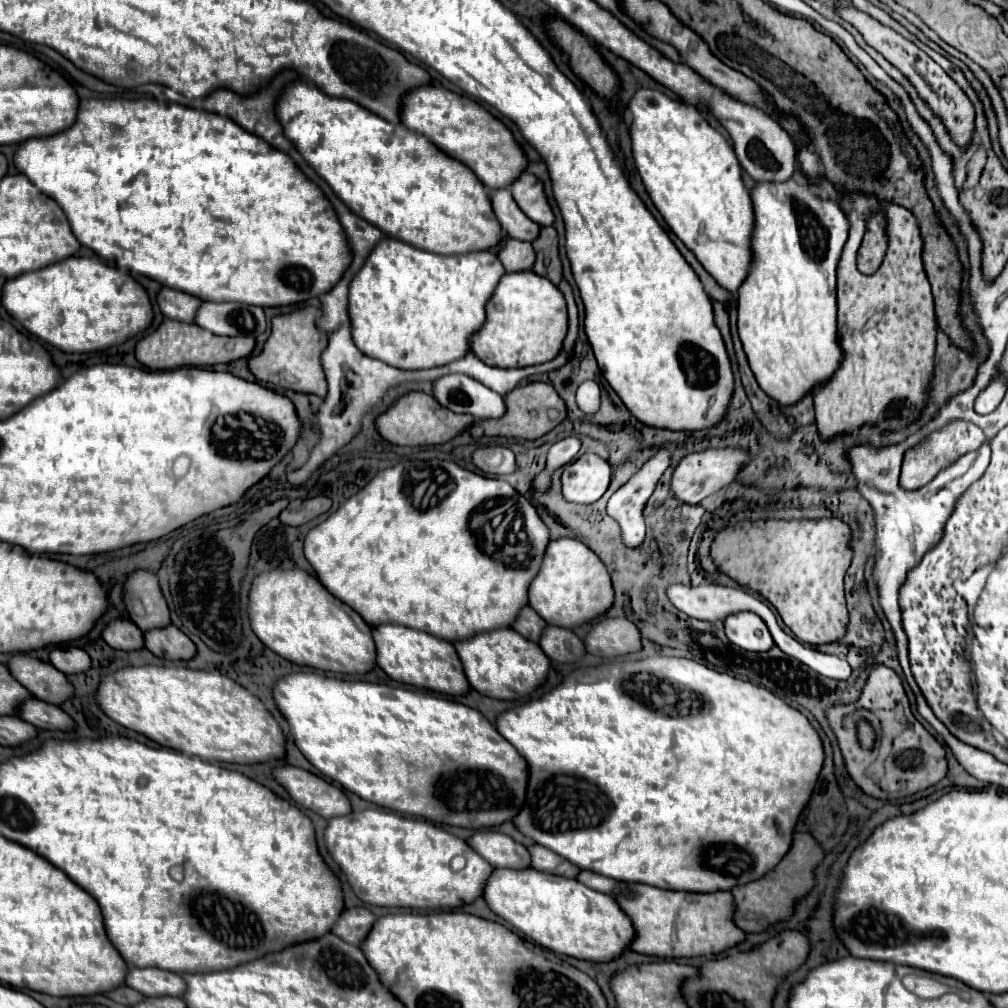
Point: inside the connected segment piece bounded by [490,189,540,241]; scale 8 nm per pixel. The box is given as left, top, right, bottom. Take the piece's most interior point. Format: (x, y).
(514, 222)

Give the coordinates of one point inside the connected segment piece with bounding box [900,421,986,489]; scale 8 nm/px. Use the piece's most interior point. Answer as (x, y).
(921, 464)

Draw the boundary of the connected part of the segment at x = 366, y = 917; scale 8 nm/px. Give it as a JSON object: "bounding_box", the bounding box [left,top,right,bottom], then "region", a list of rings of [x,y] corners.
{"bounding_box":[332,907,376,945],"region":[[[354,907],[354,909],[346,909],[342,913],[342,917],[334,925],[332,933],[336,933],[340,939],[344,939],[352,945],[360,945],[368,937],[374,923],[376,923],[374,913],[370,913],[364,907]]]}

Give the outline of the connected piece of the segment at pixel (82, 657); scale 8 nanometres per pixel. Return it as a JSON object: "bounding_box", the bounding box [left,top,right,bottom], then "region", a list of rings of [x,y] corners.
{"bounding_box":[50,647,90,675],"region":[[[70,647],[70,649],[54,649],[50,653],[50,663],[66,673],[66,675],[72,675],[72,673],[82,673],[82,671],[88,671],[90,669],[90,657],[86,651],[78,649],[78,647]]]}

